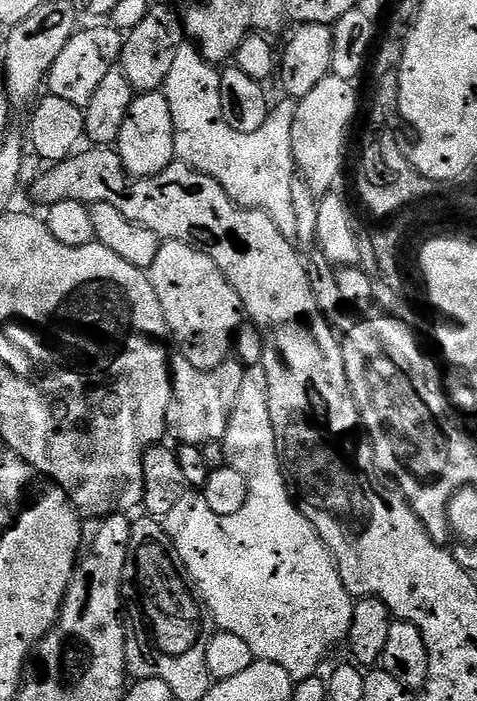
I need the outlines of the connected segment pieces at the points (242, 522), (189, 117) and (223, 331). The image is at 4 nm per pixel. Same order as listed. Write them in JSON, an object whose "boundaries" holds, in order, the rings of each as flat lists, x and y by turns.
{"boundaries":[[[245,367,222,447,225,463,246,479,246,506,242,506,238,514,219,516,206,506,203,495,186,494,170,514,163,517,164,531,172,539,175,555,187,579,194,585,207,615,209,612,216,619,215,627,221,632,238,634,238,638,250,646,256,660,282,666,293,682,305,680,321,671,324,655,339,640,341,643,347,637,354,598,346,590,328,547,297,508,284,478,280,458,276,455,274,426,270,426,268,387,263,367]],[[191,42,180,45,178,54,174,54,174,62,170,65,170,74,166,74,166,82,162,89,166,102,170,104,170,118,174,120,174,150,176,160,188,167,214,178,226,194,243,208,259,208,282,230,282,234,291,237,296,231,294,226,294,198,292,182,297,171,296,159,292,156,292,126,296,104,284,98,280,105,269,111,268,117,258,130,239,132,224,120,222,114,222,94,220,93,220,72,217,65,211,64,200,53,199,48]],[[166,240,161,243,158,258,154,258,152,267,147,269,147,273,152,280,154,294,158,294,158,302,162,305,167,335,169,337,172,335,173,342,180,347,177,348,179,355,199,368,217,368,219,364,223,364,233,347,236,329,242,323,242,309,234,286,226,282,222,270,218,270,212,259,196,245]]]}

